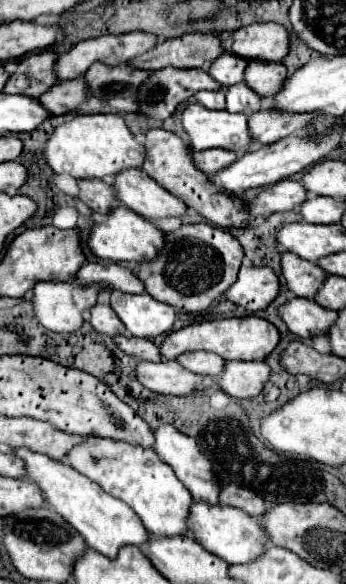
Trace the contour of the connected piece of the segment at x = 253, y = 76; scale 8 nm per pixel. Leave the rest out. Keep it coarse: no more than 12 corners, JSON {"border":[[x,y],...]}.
{"border":[[251,60],[245,84],[261,98],[273,96],[287,78],[281,62]]}

